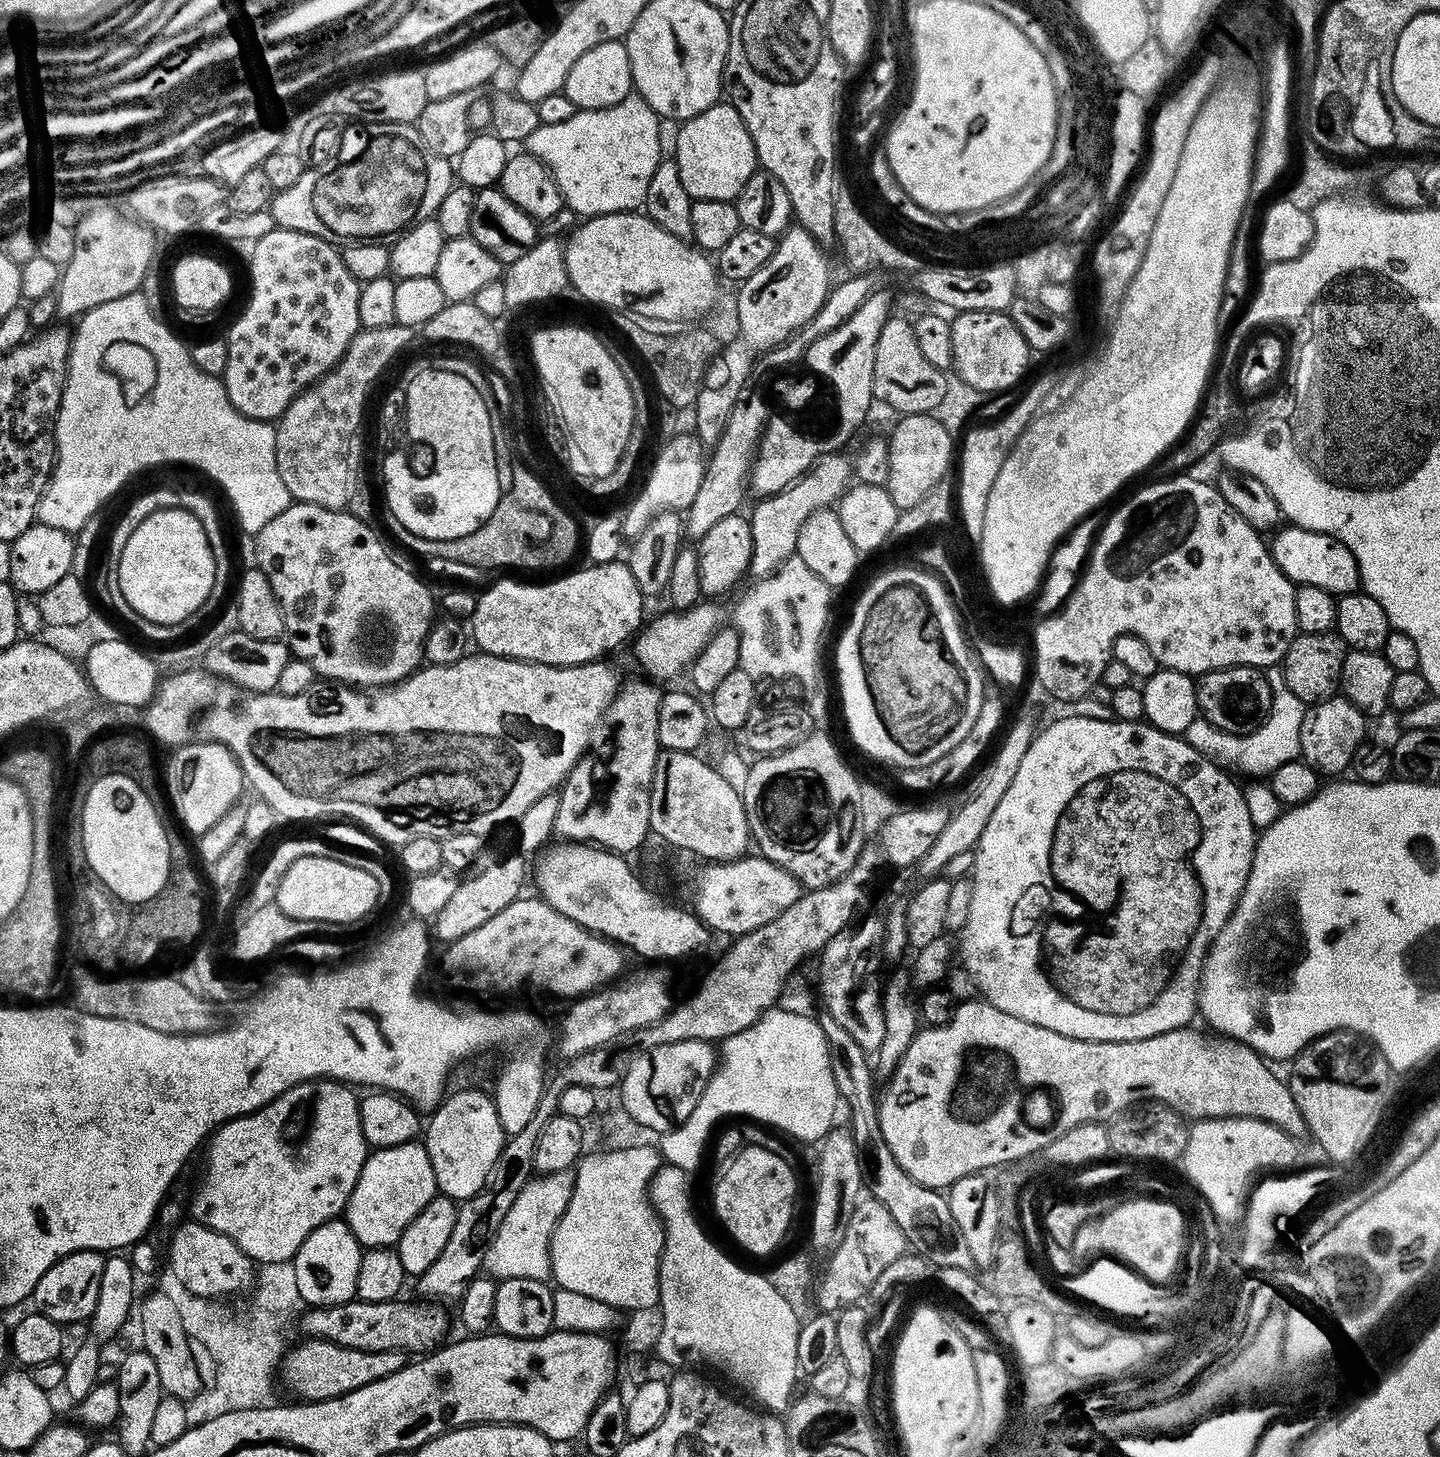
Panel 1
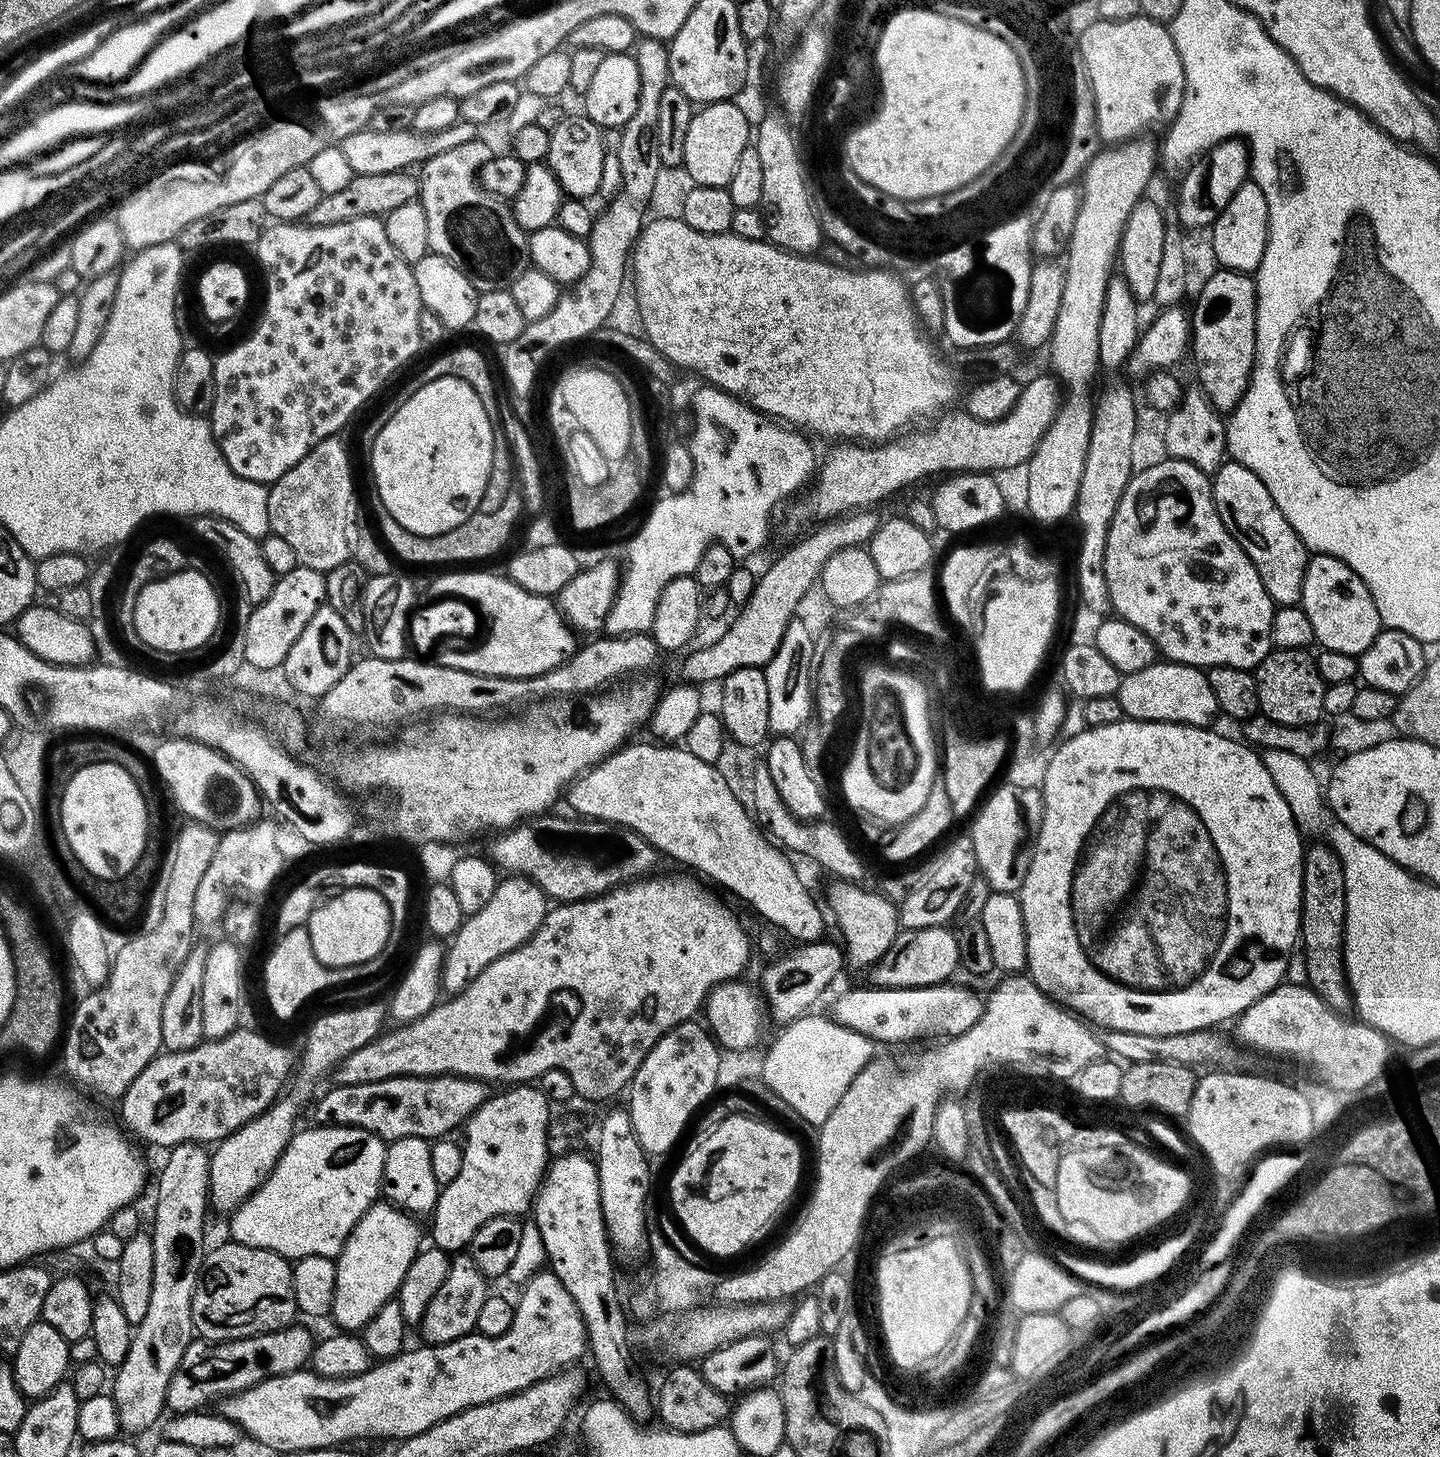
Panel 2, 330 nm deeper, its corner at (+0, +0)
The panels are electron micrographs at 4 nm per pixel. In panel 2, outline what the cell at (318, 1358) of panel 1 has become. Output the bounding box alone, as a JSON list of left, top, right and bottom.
[418,1250,490,1345]

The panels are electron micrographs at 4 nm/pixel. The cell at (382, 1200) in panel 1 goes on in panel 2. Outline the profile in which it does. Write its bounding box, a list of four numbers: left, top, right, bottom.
[330,1202,421,1330]

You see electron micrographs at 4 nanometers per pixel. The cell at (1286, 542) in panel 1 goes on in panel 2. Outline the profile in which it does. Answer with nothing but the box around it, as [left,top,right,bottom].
[1211,462,1310,605]

